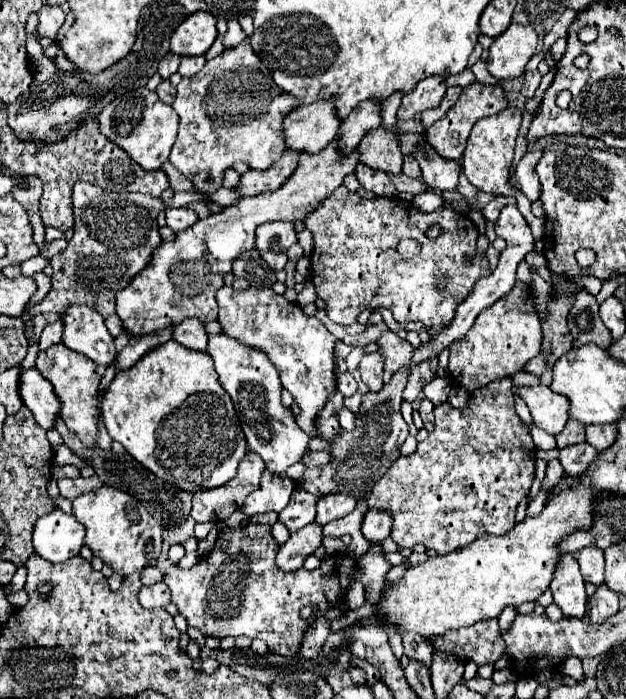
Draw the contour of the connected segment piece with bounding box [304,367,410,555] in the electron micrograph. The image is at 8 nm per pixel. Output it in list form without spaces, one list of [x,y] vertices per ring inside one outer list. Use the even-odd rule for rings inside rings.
[[[410,367],[396,371],[378,393],[366,393],[362,399],[360,413],[356,413],[356,429],[352,433],[342,431],[342,435],[332,441],[332,463],[326,465],[324,469],[308,469],[304,477],[304,487],[320,497],[326,493],[346,493],[356,497],[356,509],[350,517],[344,521],[352,519],[350,527],[346,525],[344,535],[352,535],[352,542],[347,548],[349,555],[364,555],[370,548],[371,543],[366,540],[360,531],[362,519],[368,511],[366,505],[366,495],[372,491],[374,483],[382,479],[382,475],[388,471],[392,461],[400,455],[400,445],[408,437],[408,425],[402,419],[400,413],[400,403],[402,403],[402,391],[406,387],[406,375],[410,373]]]

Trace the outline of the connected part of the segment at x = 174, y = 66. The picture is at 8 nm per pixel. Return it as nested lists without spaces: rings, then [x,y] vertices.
[[[166,53],[166,57],[160,61],[160,65],[158,65],[158,73],[162,75],[162,79],[168,79],[172,73],[176,73],[178,71],[178,65],[180,65],[180,55],[176,55],[176,53]]]

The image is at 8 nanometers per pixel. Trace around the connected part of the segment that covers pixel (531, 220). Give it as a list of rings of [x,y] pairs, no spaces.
[[[508,105],[506,109],[502,109],[496,115],[478,119],[470,131],[466,151],[462,157],[462,167],[464,167],[468,181],[474,183],[474,187],[478,187],[480,191],[516,198],[518,209],[527,220],[534,238],[542,239],[545,233],[545,219],[534,216],[531,212],[531,202],[527,197],[520,190],[516,192],[508,185],[510,165],[512,165],[512,157],[514,157],[514,143],[516,143],[520,123],[522,123],[522,111],[512,105]]]

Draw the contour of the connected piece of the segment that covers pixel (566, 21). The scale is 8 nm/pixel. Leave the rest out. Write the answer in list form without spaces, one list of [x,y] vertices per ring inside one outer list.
[[[570,7],[564,11],[564,15],[556,21],[556,25],[546,33],[546,37],[544,37],[544,49],[550,49],[550,45],[552,45],[556,39],[568,35],[568,29],[570,29],[570,25],[576,21],[576,15],[578,15],[578,13],[580,13],[580,11],[574,11],[574,9],[570,9]]]

